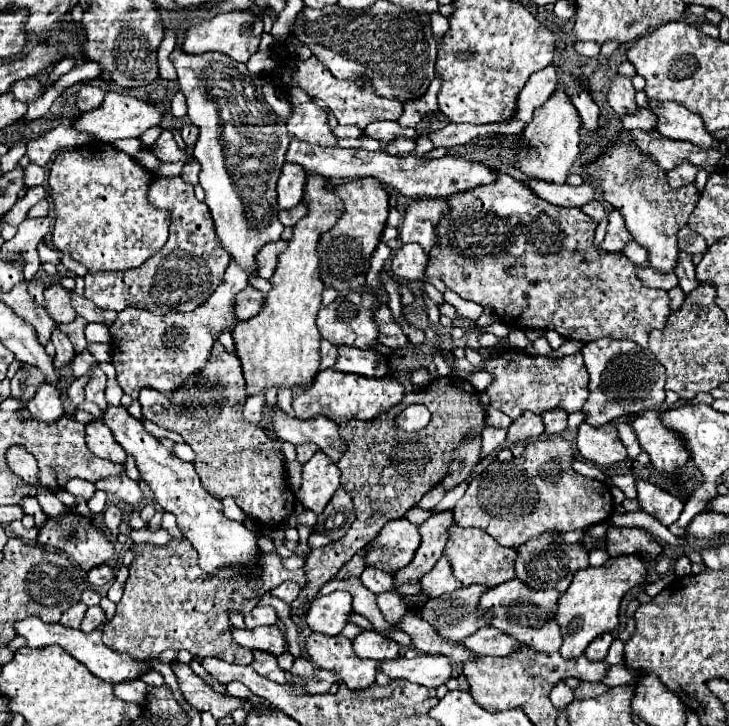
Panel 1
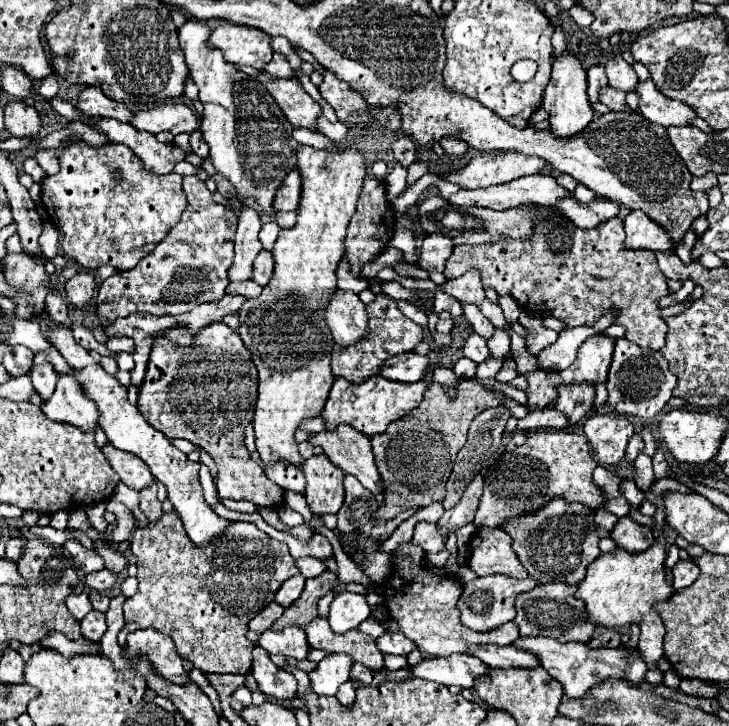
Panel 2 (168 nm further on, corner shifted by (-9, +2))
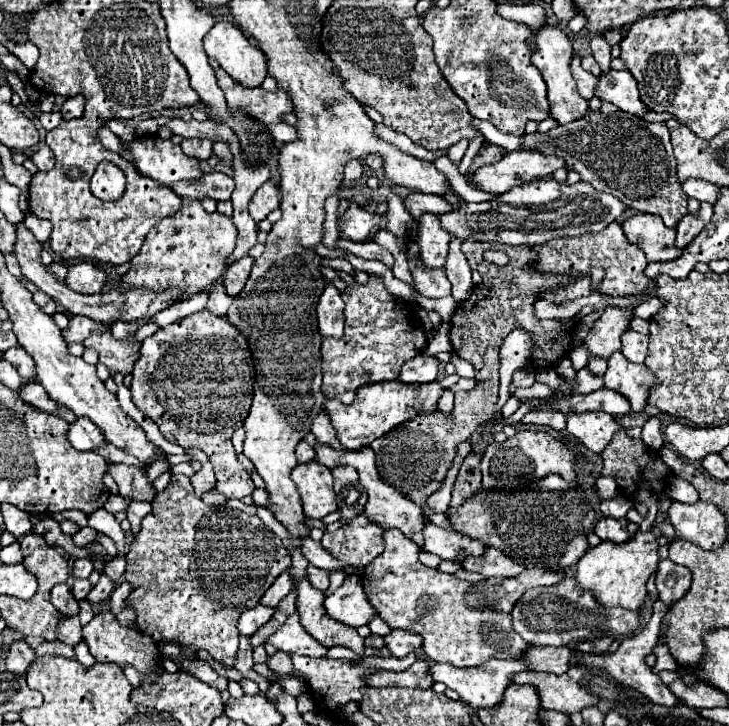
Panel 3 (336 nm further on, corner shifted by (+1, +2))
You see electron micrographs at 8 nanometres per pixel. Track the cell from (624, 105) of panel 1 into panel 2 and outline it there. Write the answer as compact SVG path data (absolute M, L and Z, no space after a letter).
M620 54L612 56L606 62L606 74L608 74L608 84L612 88L622 90L622 92L630 92L638 84L636 72L632 70L632 66Z

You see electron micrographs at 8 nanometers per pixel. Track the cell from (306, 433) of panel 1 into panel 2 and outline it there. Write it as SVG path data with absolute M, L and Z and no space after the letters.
M344 426L336 428L336 432L328 430L322 434L312 434L310 442L320 446L330 462L342 468L344 474L356 476L376 496L380 506L384 504L384 484L380 480L368 436L360 436L354 428Z

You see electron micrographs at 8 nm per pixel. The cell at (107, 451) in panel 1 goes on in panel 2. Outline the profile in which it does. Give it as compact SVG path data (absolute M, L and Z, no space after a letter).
M106 444L106 450L102 450L102 452L108 458L108 462L112 464L112 468L116 470L116 474L120 476L120 480L128 488L142 490L142 488L156 482L154 476L150 474L150 470L148 470L148 466L140 458L126 454L126 452L120 452L118 448L112 448L110 444Z

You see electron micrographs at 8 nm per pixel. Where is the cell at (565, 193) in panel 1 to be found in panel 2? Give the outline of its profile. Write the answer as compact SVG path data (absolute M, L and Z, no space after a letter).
M546 174L536 176L522 176L518 180L512 180L508 184L484 188L484 190L460 190L448 198L448 204L452 206L482 206L492 210L504 210L504 208L516 208L520 204L542 204L552 206L560 196L564 196L566 190Z

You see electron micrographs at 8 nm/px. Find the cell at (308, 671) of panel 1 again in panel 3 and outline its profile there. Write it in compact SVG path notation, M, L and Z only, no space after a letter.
M276 652L272 658L268 658L266 664L278 674L292 674L294 672L294 668L290 664L290 654L284 654L284 652Z

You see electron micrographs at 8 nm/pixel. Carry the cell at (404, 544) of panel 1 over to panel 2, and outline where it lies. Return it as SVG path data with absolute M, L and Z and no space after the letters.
M420 522L420 524L416 524L412 542L420 544L420 548L424 548L424 552L440 552L446 546L446 536L442 532L438 532L436 524Z

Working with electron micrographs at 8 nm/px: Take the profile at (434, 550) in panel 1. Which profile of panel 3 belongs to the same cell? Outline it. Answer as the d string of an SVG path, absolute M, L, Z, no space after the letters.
M470 452L458 472L458 478L454 482L454 490L452 490L452 500L450 500L450 508L462 504L462 500L468 500L470 496L474 496L474 490L480 488L482 476L480 476L480 452Z

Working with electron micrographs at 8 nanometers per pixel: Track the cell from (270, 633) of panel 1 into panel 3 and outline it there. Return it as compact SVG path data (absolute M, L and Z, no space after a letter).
M292 614L286 618L286 622L282 624L280 630L276 630L268 642L282 652L288 654L304 654L310 658L320 658L326 654L326 648L322 644L318 644L316 640L312 640L312 636L302 628L302 624L298 622L298 614Z

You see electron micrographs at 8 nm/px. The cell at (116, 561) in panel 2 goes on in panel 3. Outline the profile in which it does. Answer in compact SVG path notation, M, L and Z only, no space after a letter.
M102 572L98 584L96 584L96 586L92 588L92 592L88 594L88 602L92 602L92 604L100 604L102 600L106 600L106 598L112 594L114 586L116 586L116 584Z

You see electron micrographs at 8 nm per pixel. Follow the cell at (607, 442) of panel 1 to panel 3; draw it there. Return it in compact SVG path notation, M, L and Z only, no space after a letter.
M606 412L566 414L566 420L566 430L596 454L600 454L610 444L612 436L622 428L620 422Z

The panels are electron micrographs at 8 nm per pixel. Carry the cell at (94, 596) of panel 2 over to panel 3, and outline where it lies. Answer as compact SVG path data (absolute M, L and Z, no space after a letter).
M86 598L80 600L78 604L80 604L80 614L78 614L78 618L80 618L82 626L84 626L84 624L88 624L88 622L94 618L94 608L92 608L92 604L90 604Z

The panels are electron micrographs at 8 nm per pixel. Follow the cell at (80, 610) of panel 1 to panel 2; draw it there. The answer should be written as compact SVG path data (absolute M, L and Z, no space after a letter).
M82 592L82 594L70 594L70 596L66 598L66 606L68 606L70 614L72 614L76 620L82 620L82 618L92 610L92 604L90 604L86 592Z

